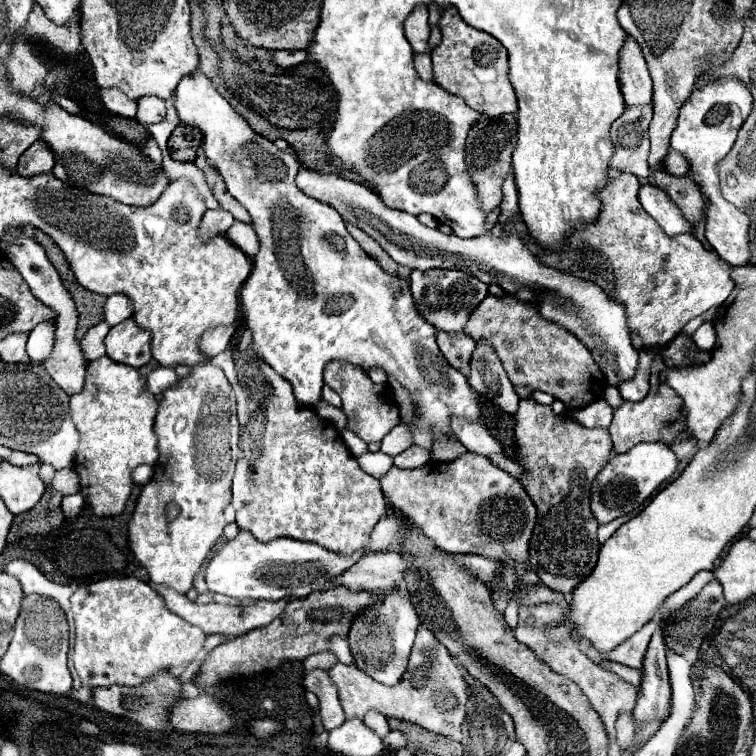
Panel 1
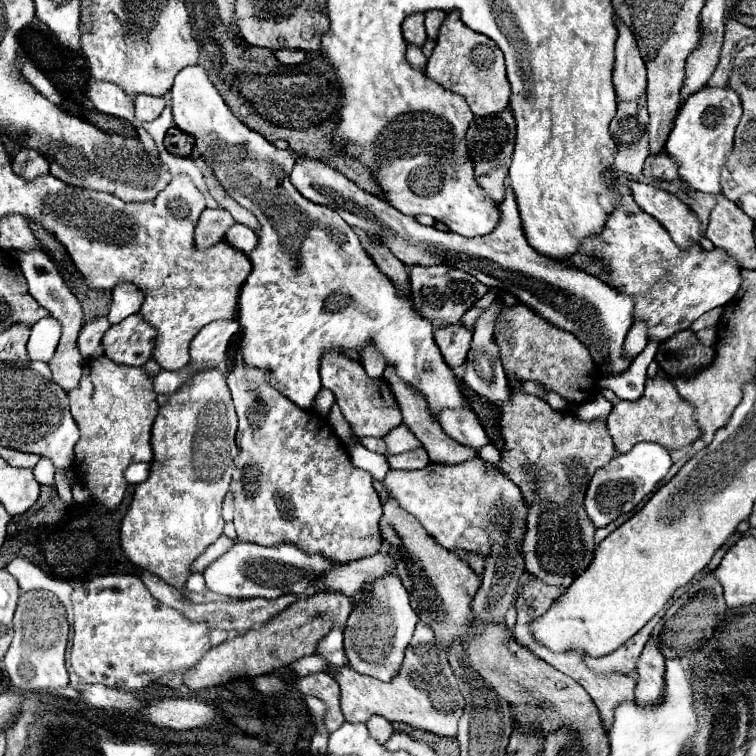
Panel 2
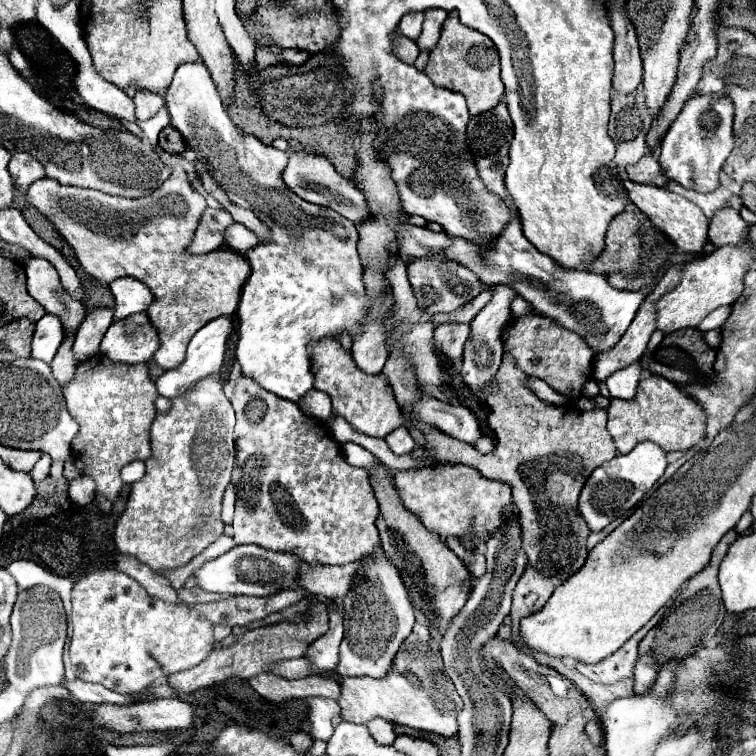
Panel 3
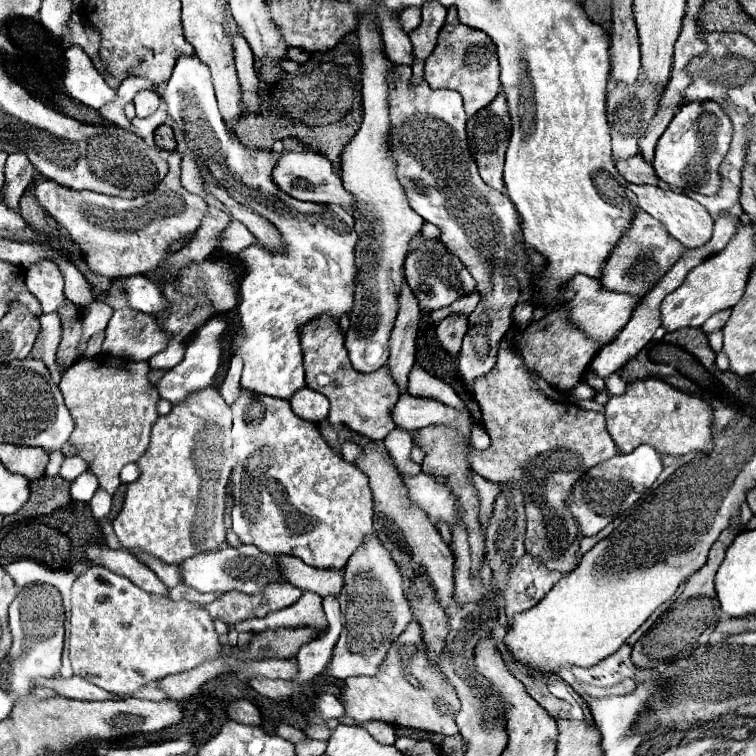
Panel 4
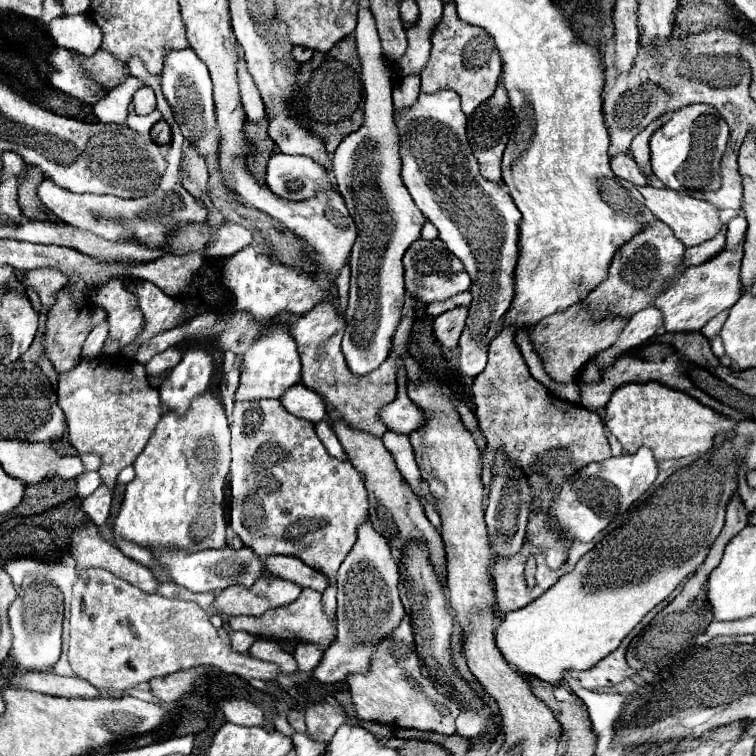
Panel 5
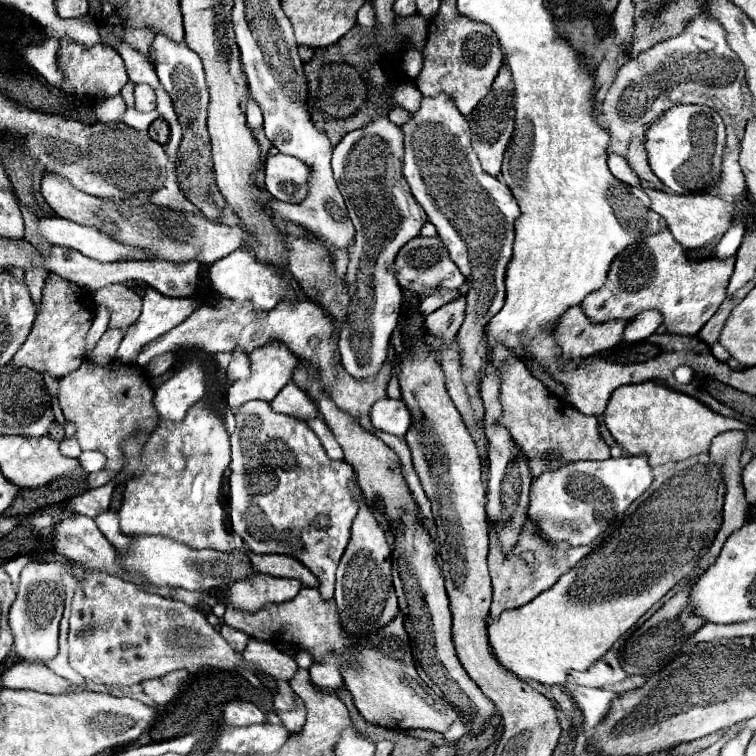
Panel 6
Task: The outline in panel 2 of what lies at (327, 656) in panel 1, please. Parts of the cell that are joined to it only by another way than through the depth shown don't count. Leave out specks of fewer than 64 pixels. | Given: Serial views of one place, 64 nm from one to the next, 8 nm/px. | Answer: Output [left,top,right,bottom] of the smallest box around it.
[292,654,328,676]

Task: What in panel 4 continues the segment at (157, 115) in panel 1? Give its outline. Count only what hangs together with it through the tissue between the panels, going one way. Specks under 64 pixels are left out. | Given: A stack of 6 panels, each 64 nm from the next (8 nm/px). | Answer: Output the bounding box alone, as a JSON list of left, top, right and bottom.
[134,90,162,118]

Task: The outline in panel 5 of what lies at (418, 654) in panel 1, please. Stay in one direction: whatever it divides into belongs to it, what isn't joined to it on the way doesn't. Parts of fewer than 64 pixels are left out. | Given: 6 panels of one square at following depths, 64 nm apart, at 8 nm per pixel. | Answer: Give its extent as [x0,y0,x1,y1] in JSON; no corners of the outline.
[346,616,460,734]

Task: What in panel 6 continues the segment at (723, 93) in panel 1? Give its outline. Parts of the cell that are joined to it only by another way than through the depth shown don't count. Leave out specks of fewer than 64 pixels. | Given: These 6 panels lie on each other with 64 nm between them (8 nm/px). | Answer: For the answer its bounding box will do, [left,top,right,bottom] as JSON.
[646,106,726,192]

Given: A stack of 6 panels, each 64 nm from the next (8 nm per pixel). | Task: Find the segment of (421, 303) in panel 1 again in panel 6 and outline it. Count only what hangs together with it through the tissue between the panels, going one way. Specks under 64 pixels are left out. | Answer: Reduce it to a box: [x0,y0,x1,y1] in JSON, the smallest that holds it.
[394,236,466,296]

